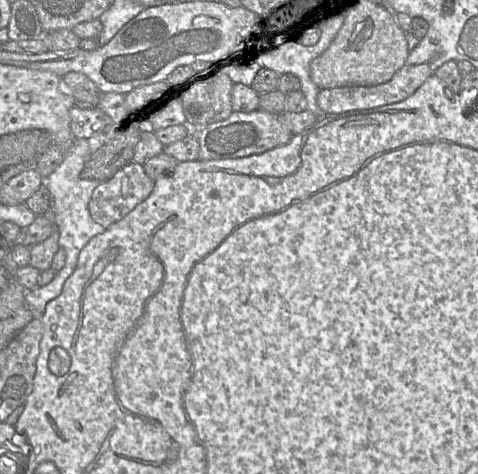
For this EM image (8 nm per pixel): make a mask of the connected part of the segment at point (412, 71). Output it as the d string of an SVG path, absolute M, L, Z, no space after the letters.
M405 64L386 83L374 86L346 86L320 90L317 104L326 114L341 114L354 110L366 110L404 101L413 95L434 72L428 64Z

